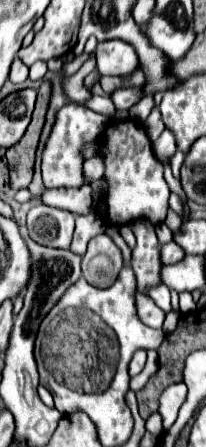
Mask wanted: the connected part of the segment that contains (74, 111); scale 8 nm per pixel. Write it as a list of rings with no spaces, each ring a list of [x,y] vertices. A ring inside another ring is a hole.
[[[68,103],[58,111],[56,125],[54,125],[52,135],[50,135],[50,139],[44,147],[44,153],[42,153],[42,177],[44,177],[46,189],[88,185],[88,179],[84,177],[84,171],[82,171],[82,163],[84,163],[82,149],[86,145],[94,143],[98,137],[102,137],[106,125],[108,125],[106,115],[100,115],[84,105],[78,105],[78,103]]]

